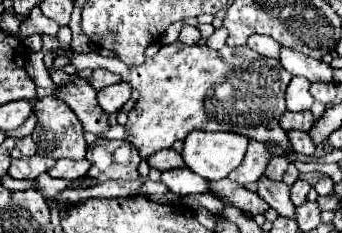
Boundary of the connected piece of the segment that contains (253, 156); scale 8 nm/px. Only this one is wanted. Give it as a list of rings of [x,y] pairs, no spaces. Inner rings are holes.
[[[250,140],[248,152],[244,156],[244,162],[234,172],[230,172],[228,180],[232,180],[238,186],[246,186],[250,182],[256,182],[258,176],[262,176],[268,160],[270,160],[270,154],[266,150],[266,144]]]

